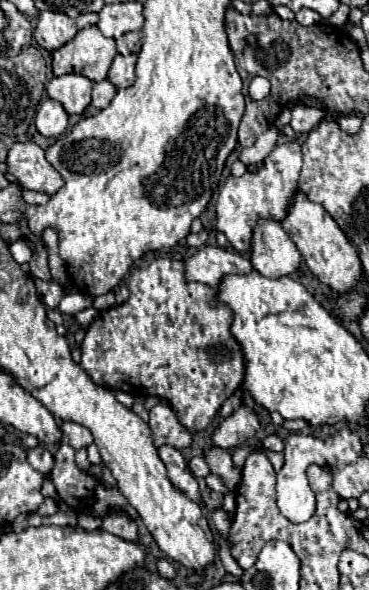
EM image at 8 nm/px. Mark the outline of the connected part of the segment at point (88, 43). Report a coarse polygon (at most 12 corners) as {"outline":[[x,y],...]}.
{"outline":[[96,25],[52,51],[56,77],[104,81],[116,43]]}

